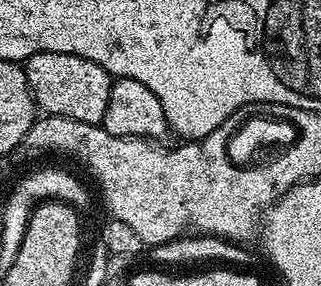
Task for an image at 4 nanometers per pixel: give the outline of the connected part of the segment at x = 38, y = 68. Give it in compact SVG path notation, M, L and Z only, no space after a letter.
M38 52L22 65L32 89L32 99L45 115L70 116L70 120L86 124L103 123L106 104L110 104L110 88L114 79L101 66L82 56L54 52Z

